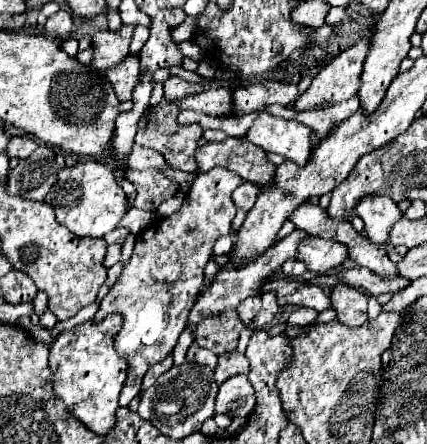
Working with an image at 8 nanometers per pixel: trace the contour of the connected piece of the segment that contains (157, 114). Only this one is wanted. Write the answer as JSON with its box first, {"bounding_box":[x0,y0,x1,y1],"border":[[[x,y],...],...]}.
{"bounding_box":[136,76,208,172],"border":[[[172,76],[168,82],[164,82],[164,98],[158,106],[146,110],[146,114],[142,116],[142,122],[138,122],[138,132],[136,132],[136,144],[144,146],[144,148],[152,148],[156,152],[160,152],[166,160],[166,164],[174,170],[182,170],[182,172],[196,172],[196,158],[194,158],[194,152],[196,152],[196,142],[202,138],[202,128],[198,124],[190,124],[190,126],[180,126],[176,122],[176,116],[178,116],[178,108],[174,106],[174,98],[184,98],[186,94],[196,94],[196,92],[202,92],[202,90],[208,90],[208,84],[204,82],[186,82],[178,76]]]}

